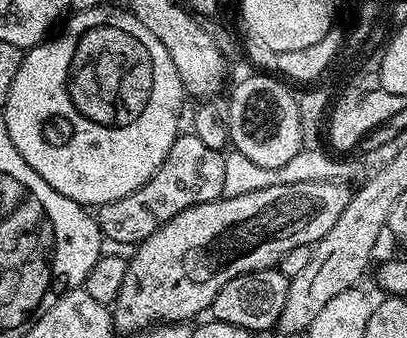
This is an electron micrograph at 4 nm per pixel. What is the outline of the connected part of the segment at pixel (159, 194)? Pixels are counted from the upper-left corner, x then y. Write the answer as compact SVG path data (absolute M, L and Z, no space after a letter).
M191 132L177 134L170 152L166 152L166 160L130 196L122 200L114 200L110 204L102 204L94 214L101 235L108 242L126 244L135 247L146 236L158 232L162 224L174 220L178 212L186 212L186 208L194 208L198 204L213 202L224 194L224 181L226 180L226 164L224 154L219 150L210 148L198 136Z

